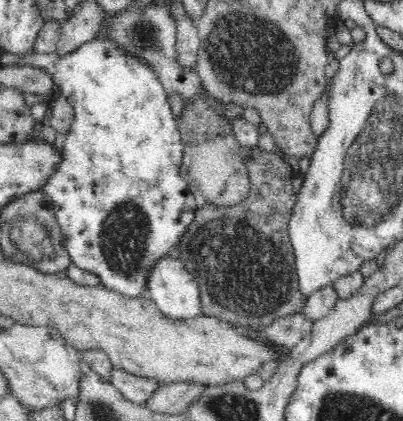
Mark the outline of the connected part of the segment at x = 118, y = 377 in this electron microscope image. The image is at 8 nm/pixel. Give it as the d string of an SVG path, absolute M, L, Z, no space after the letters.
M114 368L110 380L111 386L117 388L124 395L124 398L132 404L144 405L163 386L162 382L128 373L121 368Z

